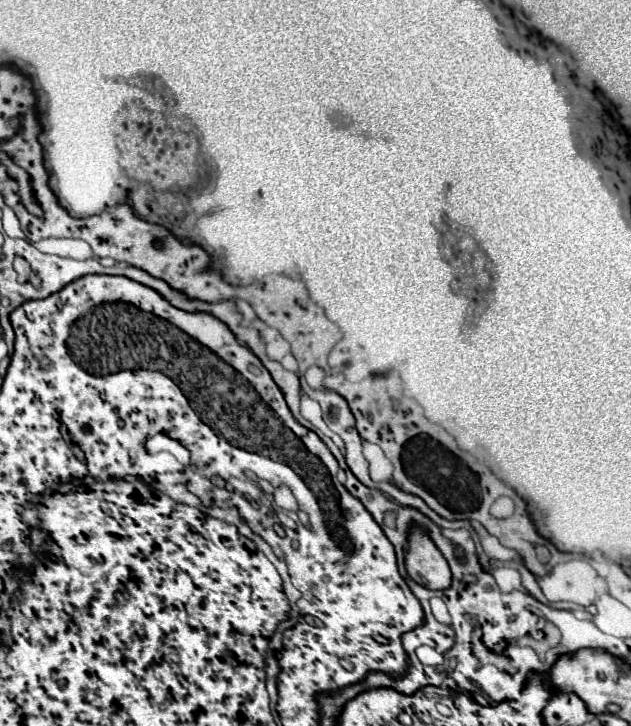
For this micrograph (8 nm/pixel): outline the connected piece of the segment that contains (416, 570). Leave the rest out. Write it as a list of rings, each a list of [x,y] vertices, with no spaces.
[[[412,524],[406,540],[406,570],[414,582],[430,590],[444,590],[452,582],[446,558],[428,536],[428,530],[418,524]]]

